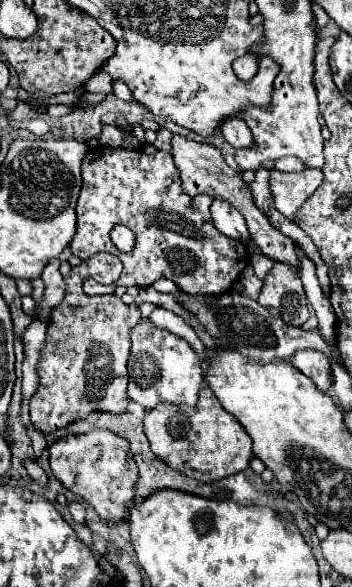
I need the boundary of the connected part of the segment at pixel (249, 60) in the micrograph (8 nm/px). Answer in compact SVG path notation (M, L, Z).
M243 55L233 62L233 71L239 79L249 81L257 73L257 55Z

